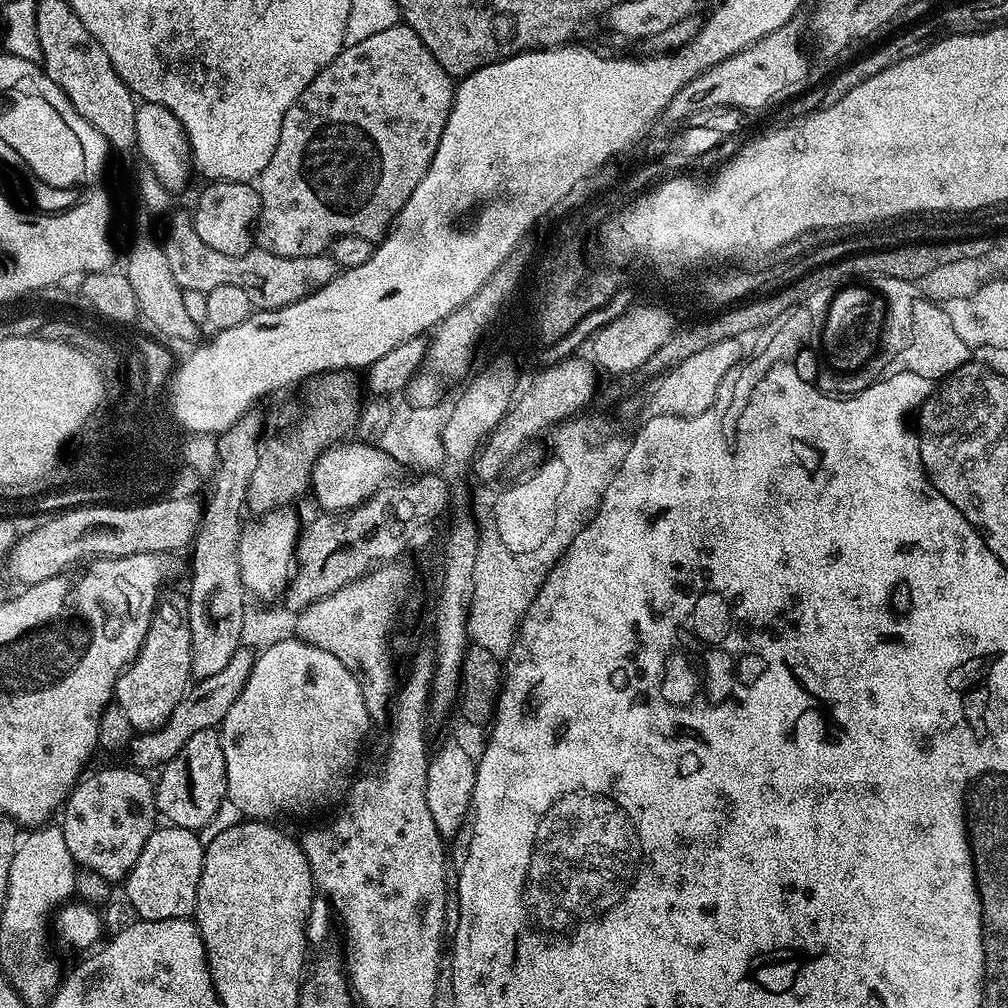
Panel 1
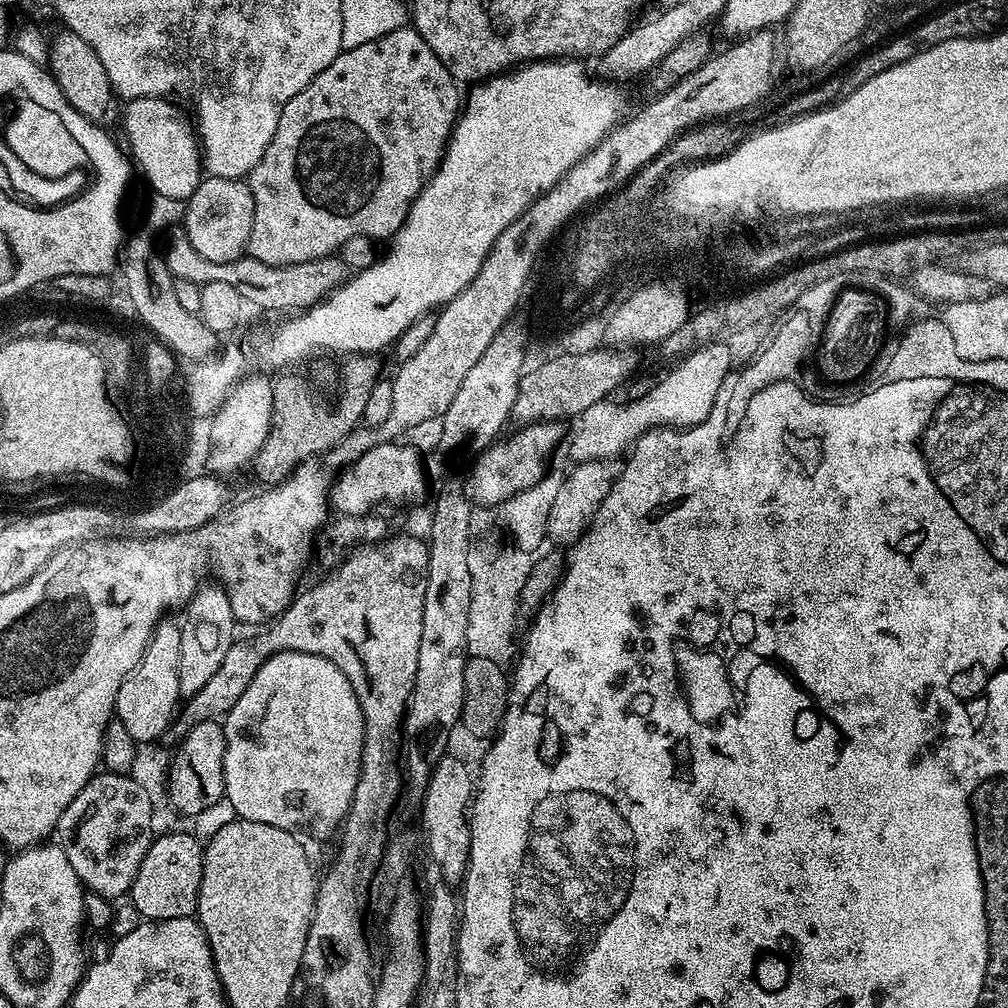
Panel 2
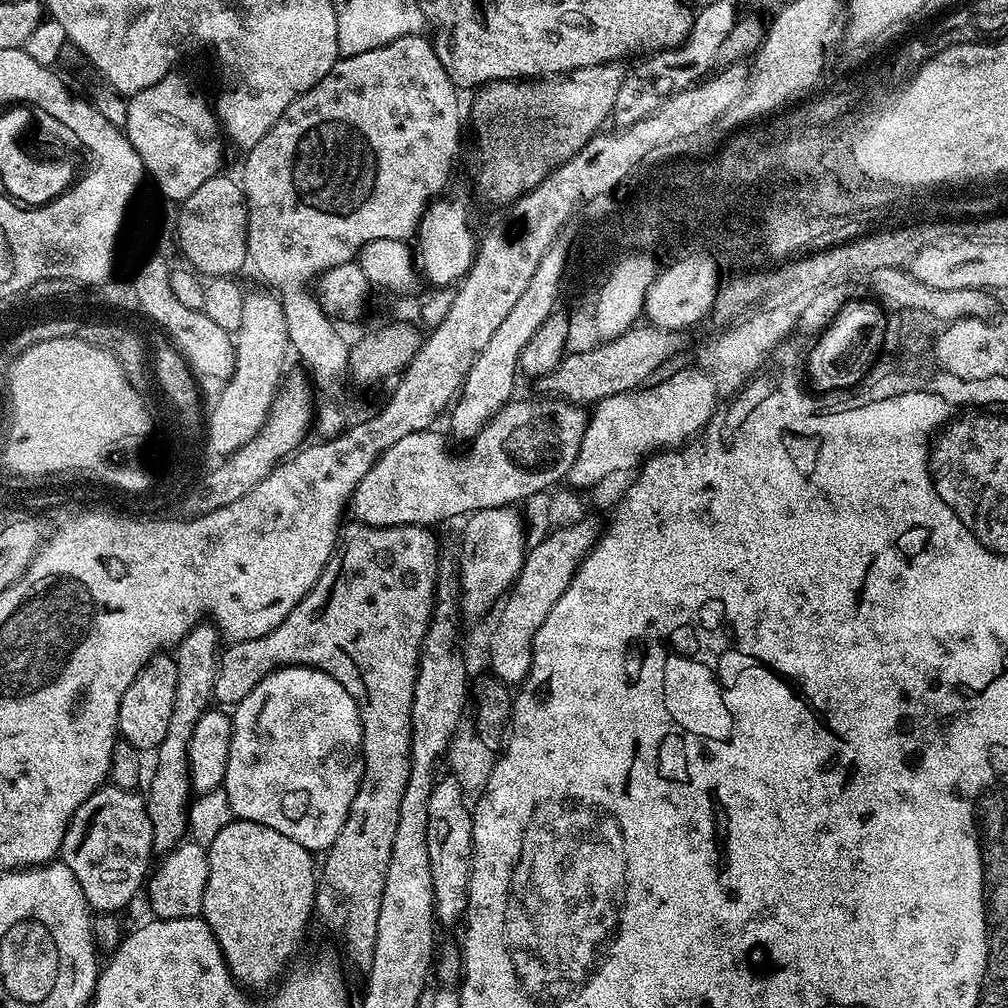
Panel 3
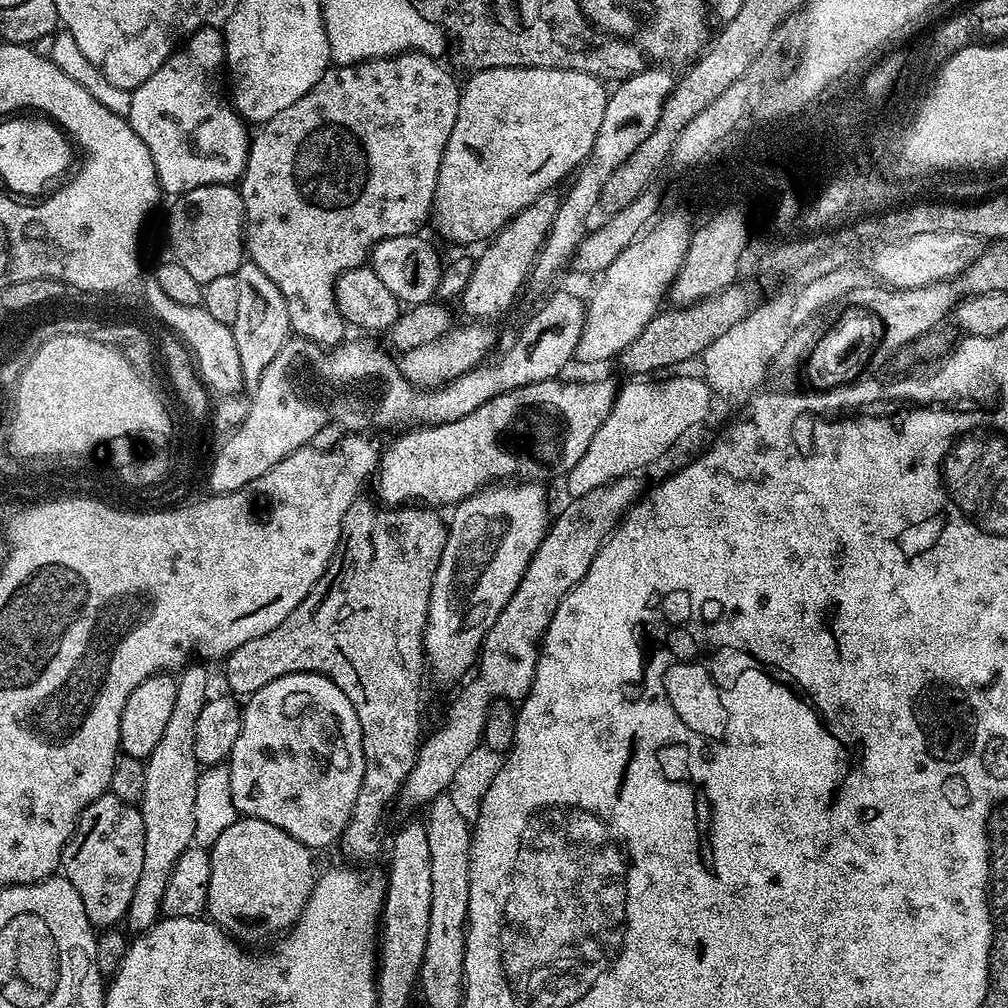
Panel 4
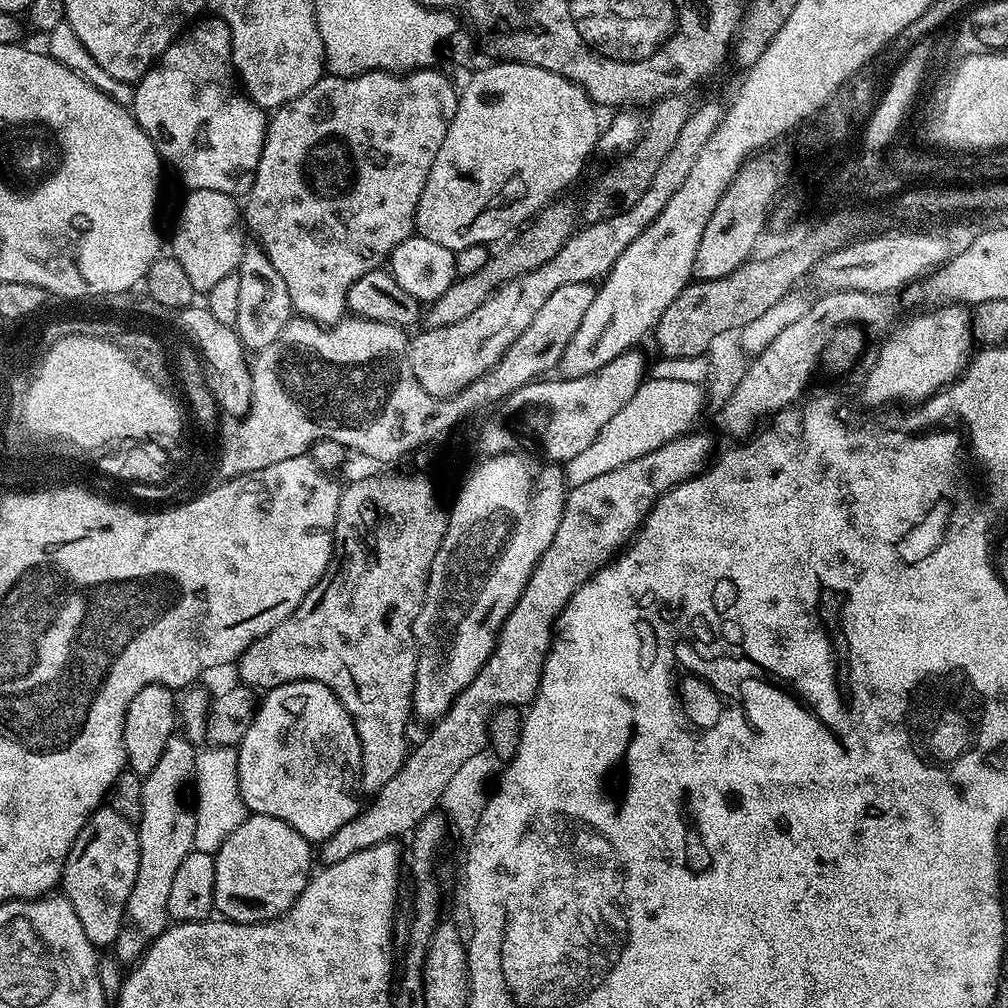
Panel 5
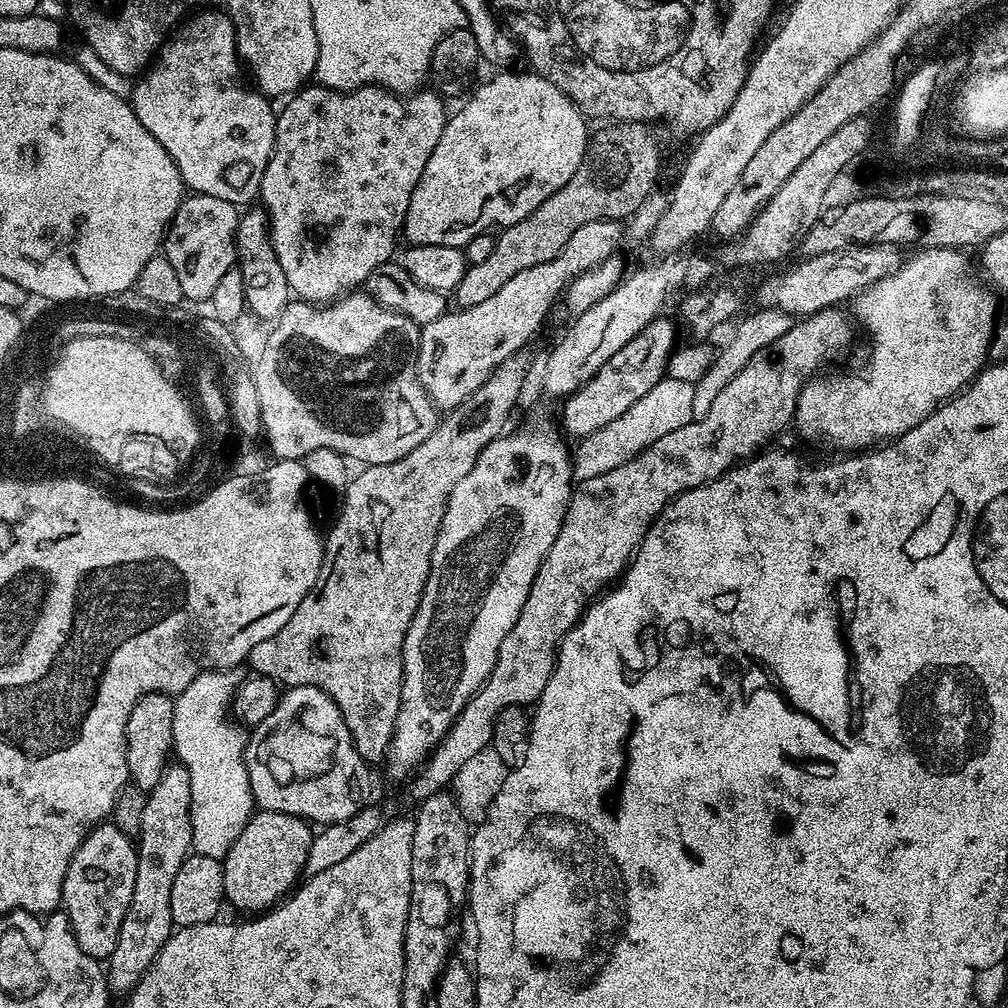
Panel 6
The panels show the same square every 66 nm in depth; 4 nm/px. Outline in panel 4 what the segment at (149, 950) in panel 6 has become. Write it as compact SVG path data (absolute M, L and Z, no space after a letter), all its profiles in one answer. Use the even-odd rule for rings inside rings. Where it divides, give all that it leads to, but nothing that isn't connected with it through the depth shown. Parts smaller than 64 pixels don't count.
M189 663L179 673L170 723L166 725L158 746L154 746L154 754L144 761L146 787L142 790L138 807L142 826L146 826L146 842L142 850L142 874L138 874L138 886L134 886L134 898L130 898L126 917L127 931L132 934L147 932L161 919L166 882L170 882L178 858L182 858L184 851L194 844L194 798L202 771L202 765L195 758L195 730L198 714L210 699L208 672L203 663L195 663Z

